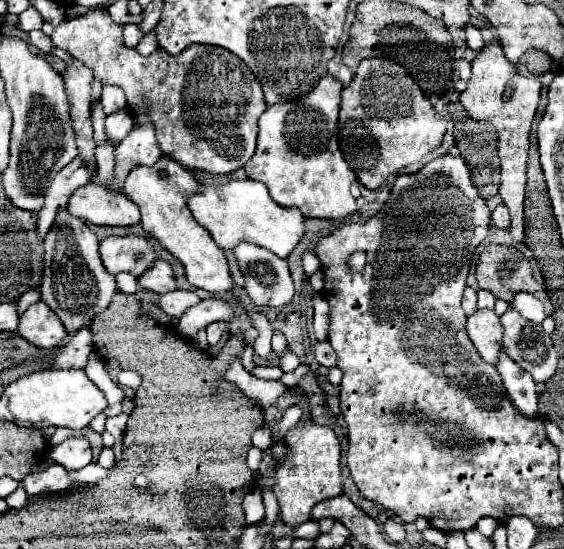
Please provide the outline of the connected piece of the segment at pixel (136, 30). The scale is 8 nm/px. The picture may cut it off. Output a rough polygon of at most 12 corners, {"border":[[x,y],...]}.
{"border":[[128,24],[123,33],[124,44],[136,47],[143,33],[137,24]]}

